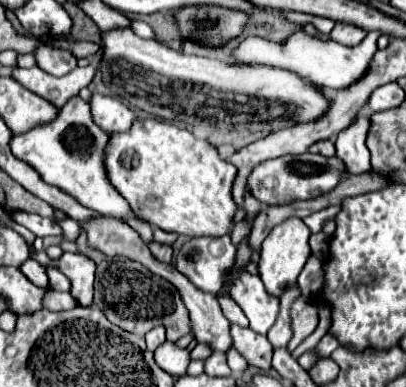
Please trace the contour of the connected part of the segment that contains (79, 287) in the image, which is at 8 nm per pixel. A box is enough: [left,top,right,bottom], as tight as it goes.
[31,251,95,307]

